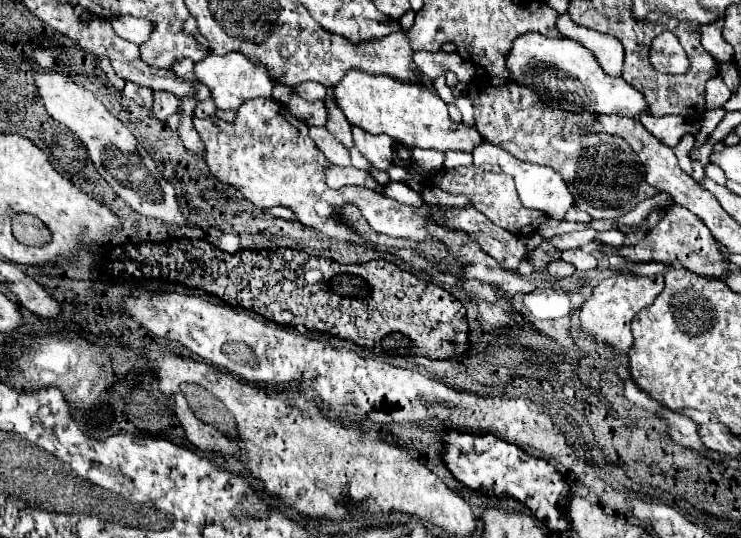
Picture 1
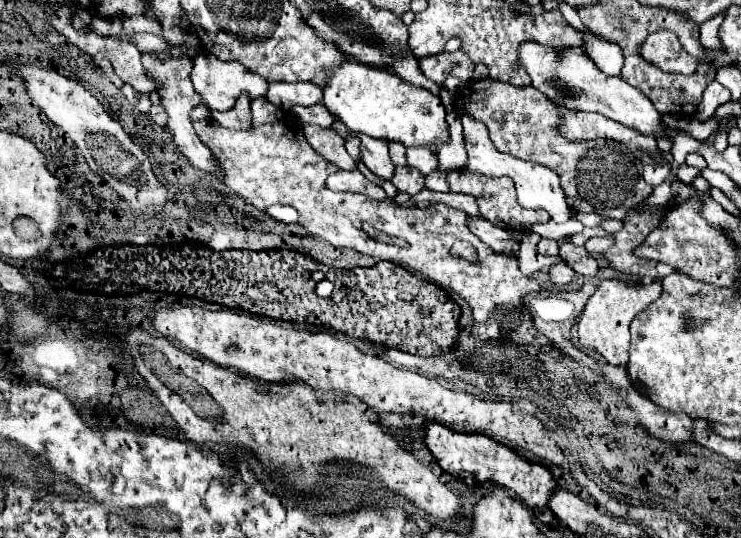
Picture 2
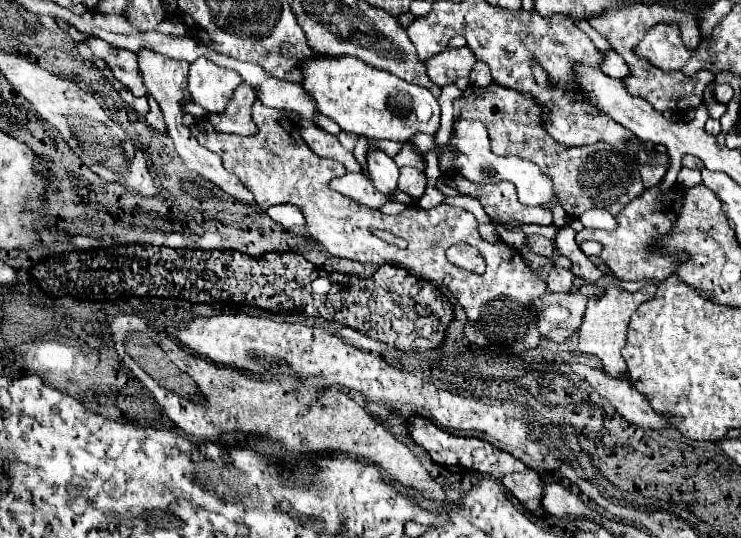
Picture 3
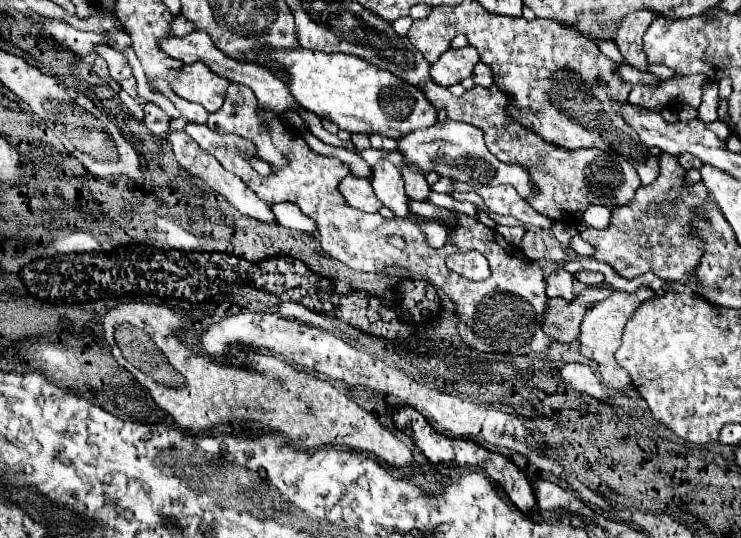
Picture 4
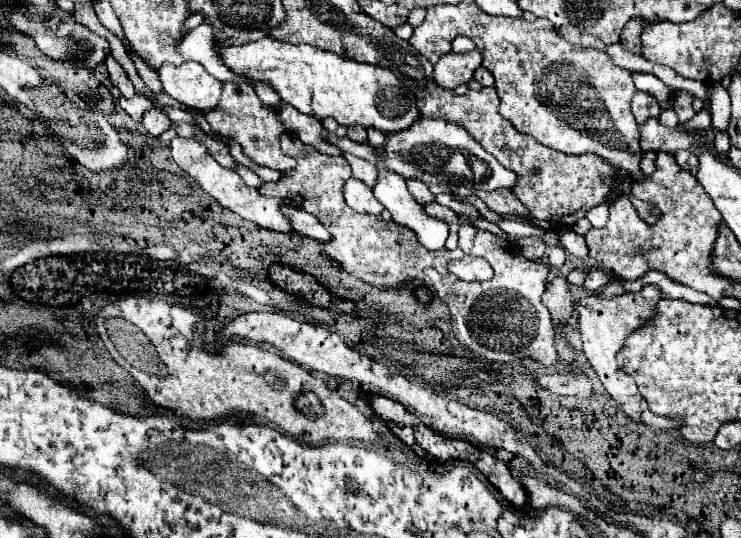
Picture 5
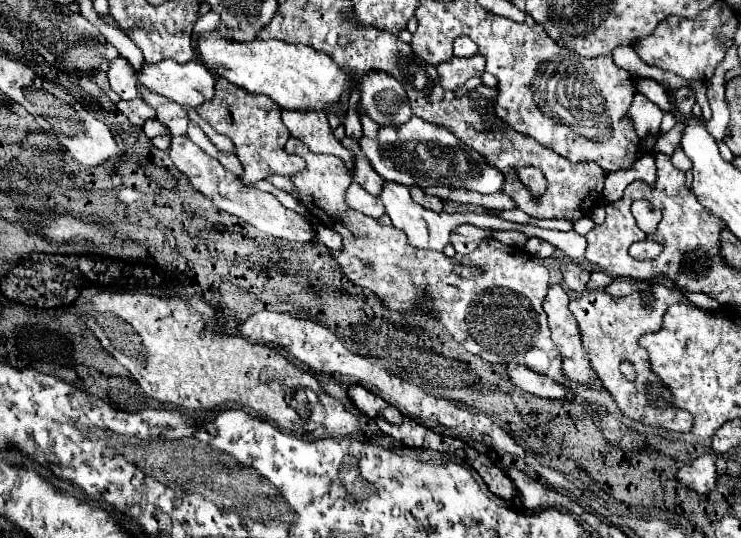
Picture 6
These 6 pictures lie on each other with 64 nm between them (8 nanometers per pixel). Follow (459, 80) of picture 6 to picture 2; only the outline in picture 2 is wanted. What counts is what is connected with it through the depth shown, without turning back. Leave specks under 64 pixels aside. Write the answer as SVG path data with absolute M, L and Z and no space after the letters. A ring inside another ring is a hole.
M464 50L456 52L440 52L436 56L420 58L422 72L436 84L444 84L448 76L458 76L462 82L468 82L474 72L474 62L468 58Z

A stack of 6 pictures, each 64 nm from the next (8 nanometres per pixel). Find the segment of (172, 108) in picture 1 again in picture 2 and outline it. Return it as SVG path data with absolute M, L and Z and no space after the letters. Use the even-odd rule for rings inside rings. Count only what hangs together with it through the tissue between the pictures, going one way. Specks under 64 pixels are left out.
M150 92L150 102L152 102L152 110L148 112L148 118L158 126L166 126L166 114L164 114L164 108L156 92Z

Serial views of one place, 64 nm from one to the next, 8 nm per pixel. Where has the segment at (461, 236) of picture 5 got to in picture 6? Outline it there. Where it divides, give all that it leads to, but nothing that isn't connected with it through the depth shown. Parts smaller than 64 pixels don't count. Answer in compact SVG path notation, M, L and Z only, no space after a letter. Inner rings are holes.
M462 224L456 228L456 232L452 232L452 240L450 244L454 246L454 250L458 254L470 254L472 250L478 248L478 244L486 238L492 238L492 230L484 230L484 228L476 228L472 224Z

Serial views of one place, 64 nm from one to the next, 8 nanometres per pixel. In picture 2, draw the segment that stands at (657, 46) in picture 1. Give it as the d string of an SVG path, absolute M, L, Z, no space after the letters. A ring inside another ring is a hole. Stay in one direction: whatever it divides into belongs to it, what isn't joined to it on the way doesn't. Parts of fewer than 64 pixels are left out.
M656 30L652 32L642 48L640 56L654 66L658 66L662 72L676 72L676 74L694 74L698 60L682 48L678 42L678 36L670 30Z

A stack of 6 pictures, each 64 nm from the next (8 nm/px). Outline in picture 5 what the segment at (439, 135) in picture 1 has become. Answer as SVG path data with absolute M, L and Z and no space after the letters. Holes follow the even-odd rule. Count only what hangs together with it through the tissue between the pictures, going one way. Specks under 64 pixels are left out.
M262 38L242 46L216 44L216 52L224 64L236 72L236 76L244 76L252 84L268 84L284 104L320 120L332 116L342 126L360 124L364 128L378 128L384 134L390 134L408 128L420 116L414 94L382 66L356 64L354 60L336 56L334 52L272 38Z

